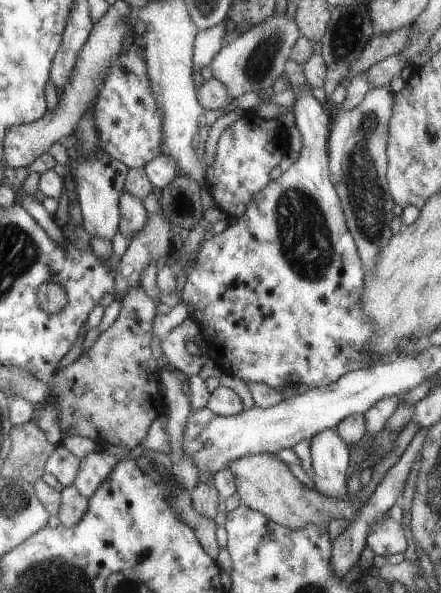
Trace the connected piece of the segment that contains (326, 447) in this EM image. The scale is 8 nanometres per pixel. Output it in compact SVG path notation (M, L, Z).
M333 428L323 429L309 437L310 465L313 470L311 480L315 488L326 497L341 499L345 494L349 498L346 489L347 474L349 473L349 447L340 439Z

